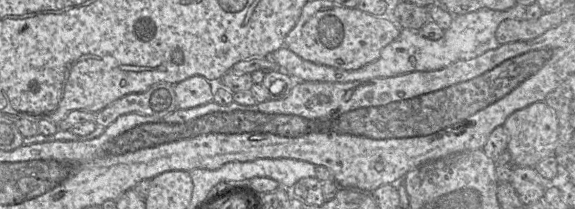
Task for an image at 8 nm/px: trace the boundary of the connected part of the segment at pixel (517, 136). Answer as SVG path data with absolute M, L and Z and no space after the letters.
M544 101L514 112L506 119L503 127L509 137L507 151L511 154L515 167L533 168L543 159L553 156L558 139L558 120L555 111Z

